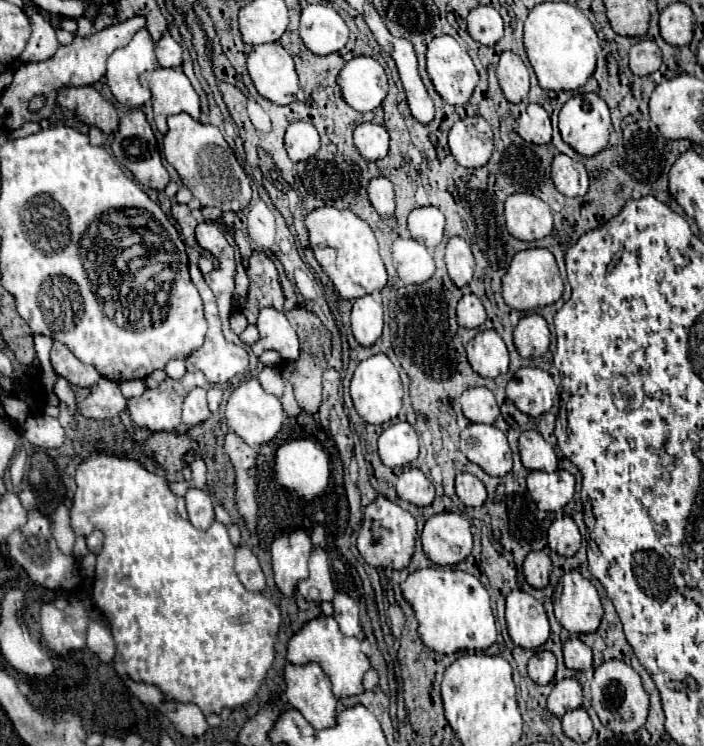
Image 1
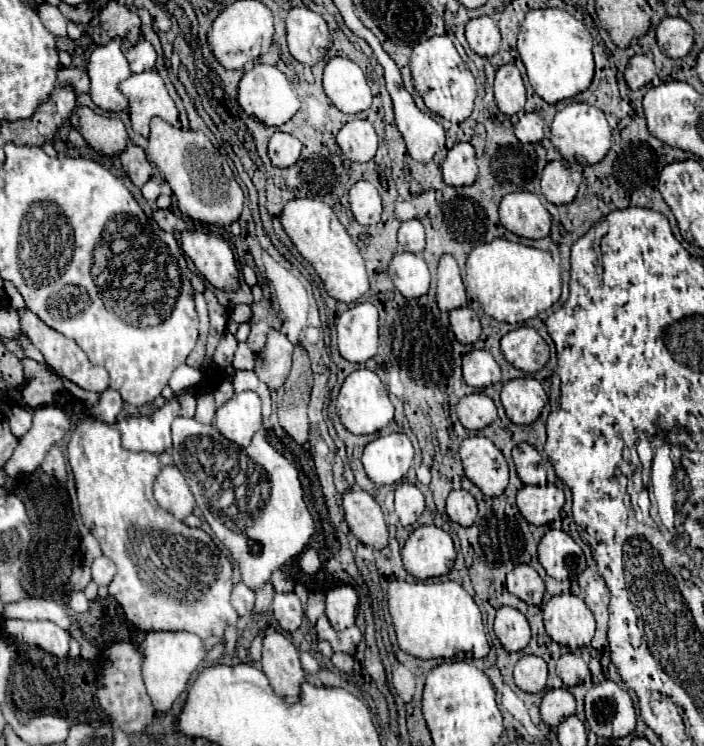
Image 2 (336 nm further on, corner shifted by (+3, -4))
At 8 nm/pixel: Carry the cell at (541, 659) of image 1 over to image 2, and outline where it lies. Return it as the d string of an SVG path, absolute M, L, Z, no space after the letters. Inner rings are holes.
M522 656L514 666L514 682L520 690L538 694L544 690L548 678L546 662L538 656Z

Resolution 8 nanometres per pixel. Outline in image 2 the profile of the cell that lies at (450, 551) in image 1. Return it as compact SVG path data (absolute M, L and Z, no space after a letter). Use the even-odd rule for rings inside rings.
M418 526L402 548L402 560L414 578L438 578L450 572L456 560L454 540L438 526Z

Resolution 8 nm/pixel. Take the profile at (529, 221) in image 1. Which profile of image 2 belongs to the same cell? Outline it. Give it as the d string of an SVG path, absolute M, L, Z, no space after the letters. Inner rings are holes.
M532 192L506 194L500 202L500 222L516 236L540 240L550 234L550 214Z

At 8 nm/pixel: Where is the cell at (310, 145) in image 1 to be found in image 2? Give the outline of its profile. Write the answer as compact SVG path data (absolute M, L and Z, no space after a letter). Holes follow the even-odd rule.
M276 132L268 144L268 156L270 156L272 164L278 168L292 166L298 160L300 150L302 150L300 140L286 132Z

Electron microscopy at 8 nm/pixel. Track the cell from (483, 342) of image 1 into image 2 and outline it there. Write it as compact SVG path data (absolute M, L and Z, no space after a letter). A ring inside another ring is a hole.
M472 350L462 360L464 380L472 388L486 388L500 382L500 366L488 350Z

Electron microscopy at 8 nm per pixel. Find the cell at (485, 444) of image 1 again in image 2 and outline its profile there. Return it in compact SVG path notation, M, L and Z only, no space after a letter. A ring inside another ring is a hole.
M482 436L466 438L460 444L464 472L486 496L500 496L508 486L508 464L504 454Z

